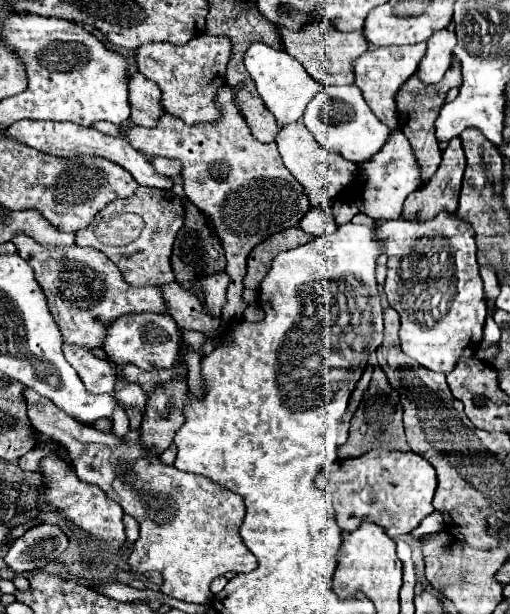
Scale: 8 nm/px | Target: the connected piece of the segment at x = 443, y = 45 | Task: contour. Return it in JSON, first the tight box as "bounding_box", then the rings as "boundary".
{"bounding_box":[418,30,456,84],"boundary":[[[438,30],[438,34],[434,34],[428,40],[428,50],[424,54],[424,58],[418,64],[418,80],[422,84],[436,84],[442,80],[444,72],[450,68],[454,56],[452,50],[456,46],[456,34],[450,30]]]}

